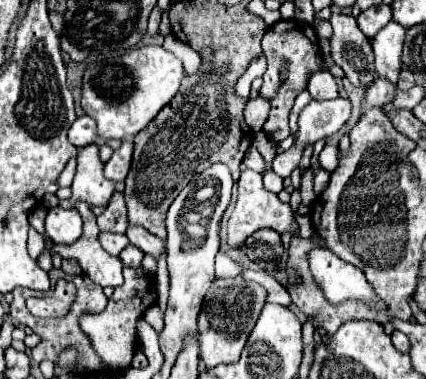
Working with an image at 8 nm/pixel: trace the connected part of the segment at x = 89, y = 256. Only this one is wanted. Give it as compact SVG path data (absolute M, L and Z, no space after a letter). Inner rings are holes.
M76 202L74 208L80 208L84 220L82 236L69 245L69 254L59 254L63 259L75 259L82 266L86 276L92 276L92 282L100 286L120 286L122 284L122 262L116 256L110 256L98 240L100 228L96 216L92 214L86 202Z

